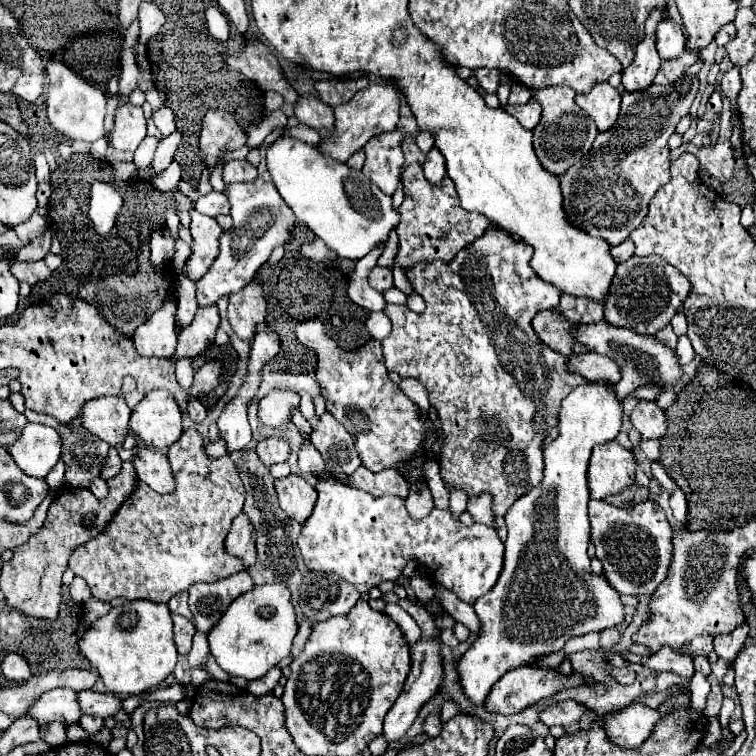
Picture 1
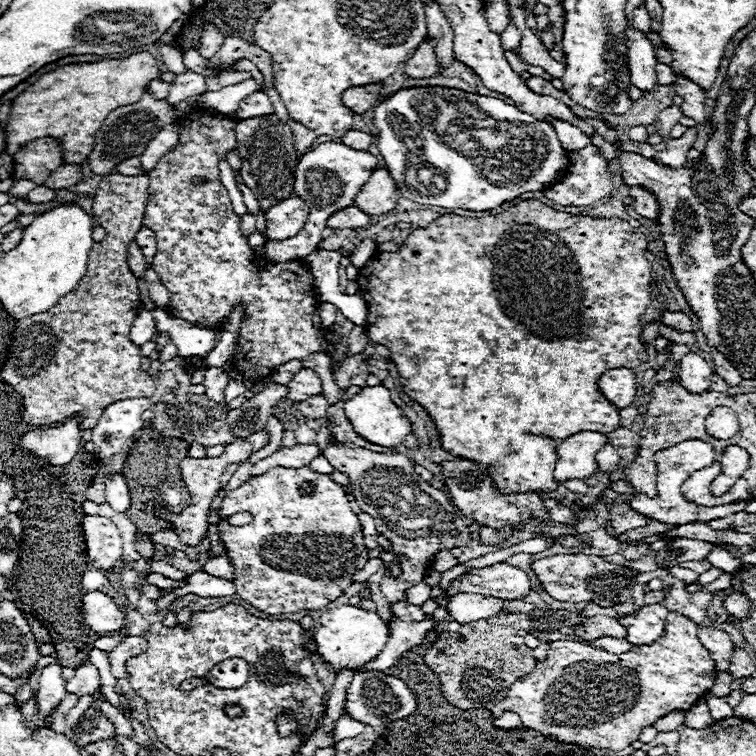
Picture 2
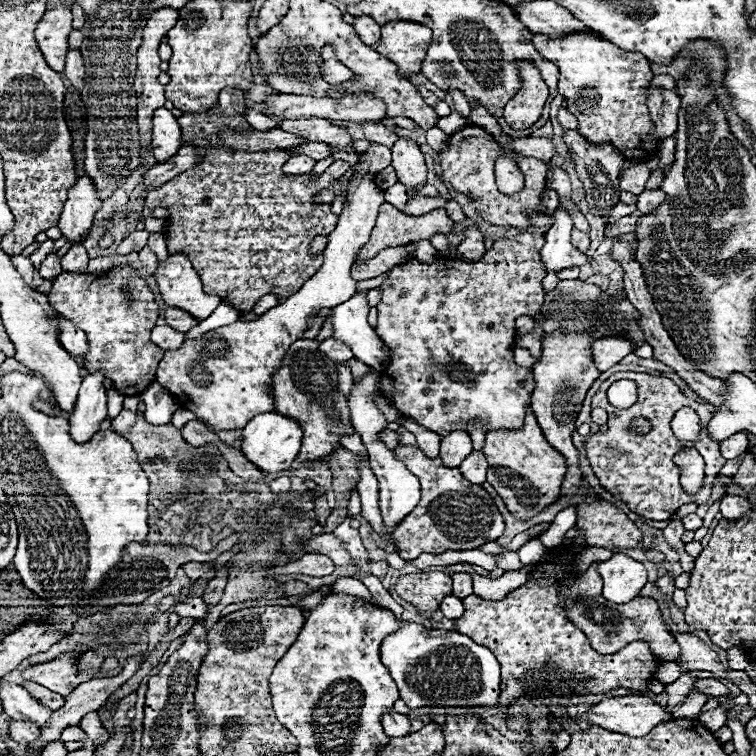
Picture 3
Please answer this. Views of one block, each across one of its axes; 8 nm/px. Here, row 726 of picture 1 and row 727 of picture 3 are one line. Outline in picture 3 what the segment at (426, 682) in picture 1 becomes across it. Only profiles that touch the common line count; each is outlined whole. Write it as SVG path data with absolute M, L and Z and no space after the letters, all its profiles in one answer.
M394 710L382 714L382 726L384 726L386 734L388 736L394 736L394 738L400 738L400 736L410 734L410 720L408 720L408 716L398 714Z

